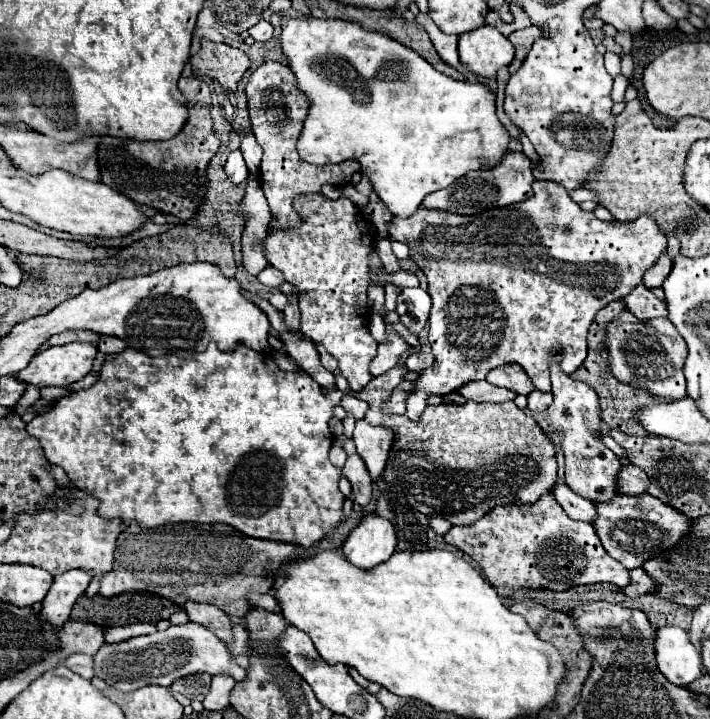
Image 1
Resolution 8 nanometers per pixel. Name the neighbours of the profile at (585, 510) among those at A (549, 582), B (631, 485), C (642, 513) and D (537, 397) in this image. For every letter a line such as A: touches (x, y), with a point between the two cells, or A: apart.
A: touches (566, 512)
B: apart
C: touches (596, 512)
D: apart

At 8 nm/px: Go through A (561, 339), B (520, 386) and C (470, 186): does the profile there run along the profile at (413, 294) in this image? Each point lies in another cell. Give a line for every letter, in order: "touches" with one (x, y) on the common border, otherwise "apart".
A: touches (431, 304)
B: apart
C: apart

